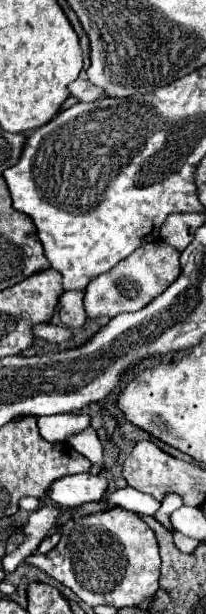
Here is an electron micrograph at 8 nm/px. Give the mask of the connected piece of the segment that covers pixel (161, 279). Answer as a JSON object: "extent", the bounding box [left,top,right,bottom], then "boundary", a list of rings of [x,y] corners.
{"extent":[84,243,180,317],"boundary":[[[146,243],[122,259],[110,271],[94,277],[84,293],[84,311],[88,317],[116,317],[118,313],[138,311],[158,297],[180,275],[180,251],[166,243]]]}

